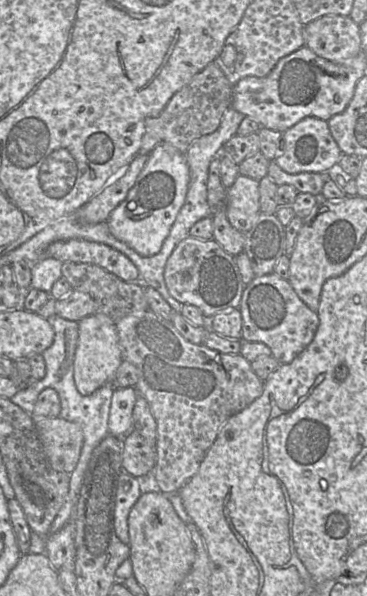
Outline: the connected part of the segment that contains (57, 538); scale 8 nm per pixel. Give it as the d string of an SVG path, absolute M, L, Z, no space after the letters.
M69 522L59 531L43 538L45 540L44 553L54 568L73 571L76 558L73 522Z

